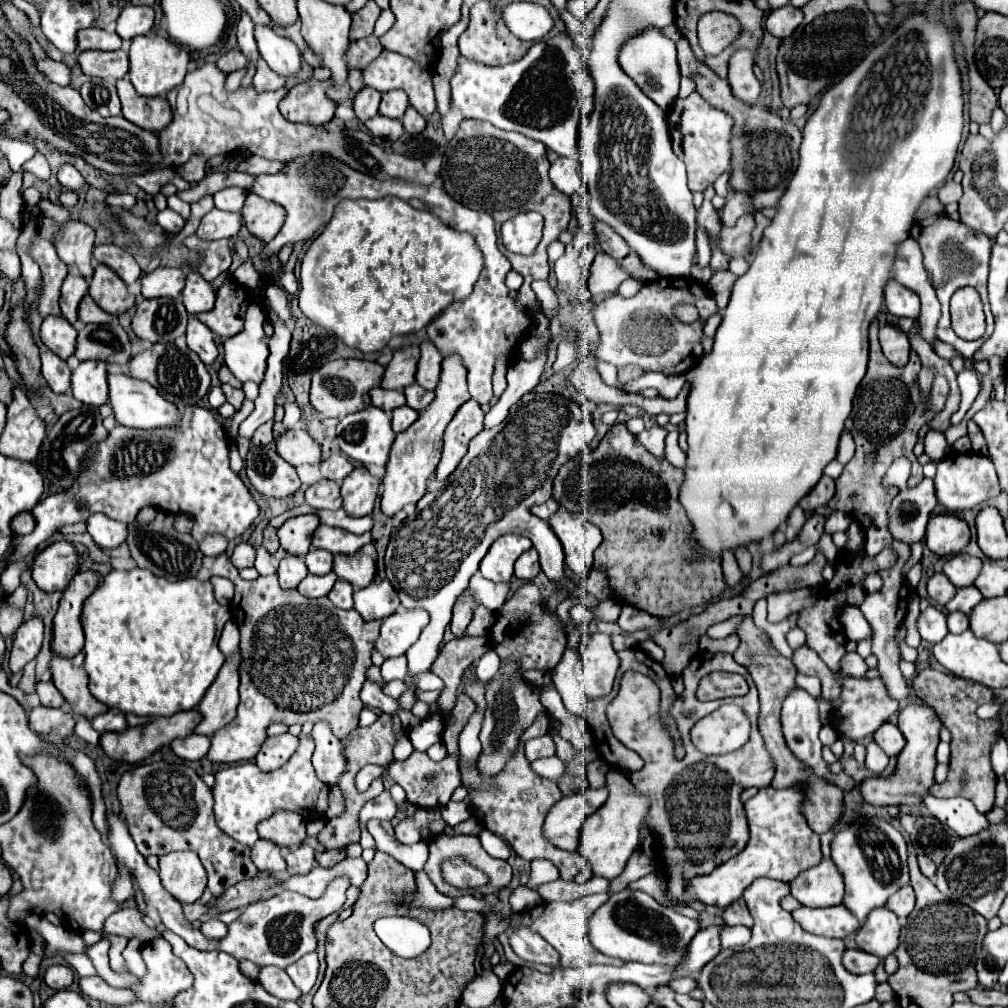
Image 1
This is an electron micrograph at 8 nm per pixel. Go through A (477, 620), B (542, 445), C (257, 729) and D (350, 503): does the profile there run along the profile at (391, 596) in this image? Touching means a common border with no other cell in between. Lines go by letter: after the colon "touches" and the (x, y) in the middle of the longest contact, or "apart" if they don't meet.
A: apart
B: touches (395, 590)
C: touches (365, 619)
D: apart

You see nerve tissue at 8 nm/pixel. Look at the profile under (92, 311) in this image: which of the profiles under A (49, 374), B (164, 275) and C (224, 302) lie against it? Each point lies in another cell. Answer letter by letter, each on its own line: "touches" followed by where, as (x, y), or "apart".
A: apart
B: apart
C: apart

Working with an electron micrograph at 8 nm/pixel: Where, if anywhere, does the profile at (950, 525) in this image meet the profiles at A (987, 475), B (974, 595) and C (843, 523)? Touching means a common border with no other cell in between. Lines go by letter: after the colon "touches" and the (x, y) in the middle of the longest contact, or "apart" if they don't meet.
A: touches (952, 512)
B: apart
C: apart

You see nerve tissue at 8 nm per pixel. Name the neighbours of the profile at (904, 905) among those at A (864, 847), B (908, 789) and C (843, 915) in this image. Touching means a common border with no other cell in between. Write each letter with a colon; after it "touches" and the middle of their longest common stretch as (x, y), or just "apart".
A: touches (895, 891)
B: apart
C: apart

